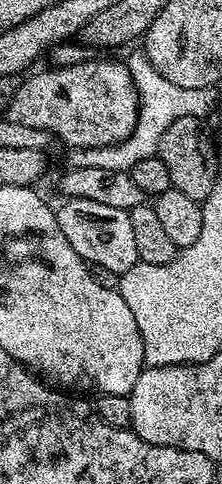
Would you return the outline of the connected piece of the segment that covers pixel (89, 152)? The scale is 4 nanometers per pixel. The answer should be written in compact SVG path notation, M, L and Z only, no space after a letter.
M135 53L131 59L128 59L128 66L134 83L138 86L138 120L136 121L136 129L132 129L132 133L124 141L120 141L111 147L79 147L71 150L70 167L83 167L84 169L120 169L121 171L129 171L132 165L136 165L136 161L142 161L144 157L155 154L158 149L158 142L164 133L164 129L168 129L168 125L172 125L172 121L180 118L180 87L172 85L172 81L168 81L168 77L160 77L160 73L156 73L156 69L152 65L152 61L148 61L148 57L141 53Z

